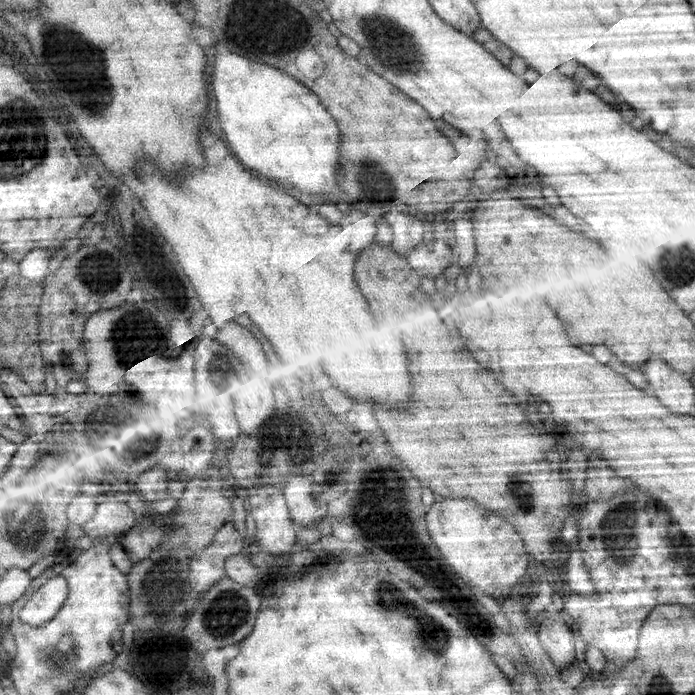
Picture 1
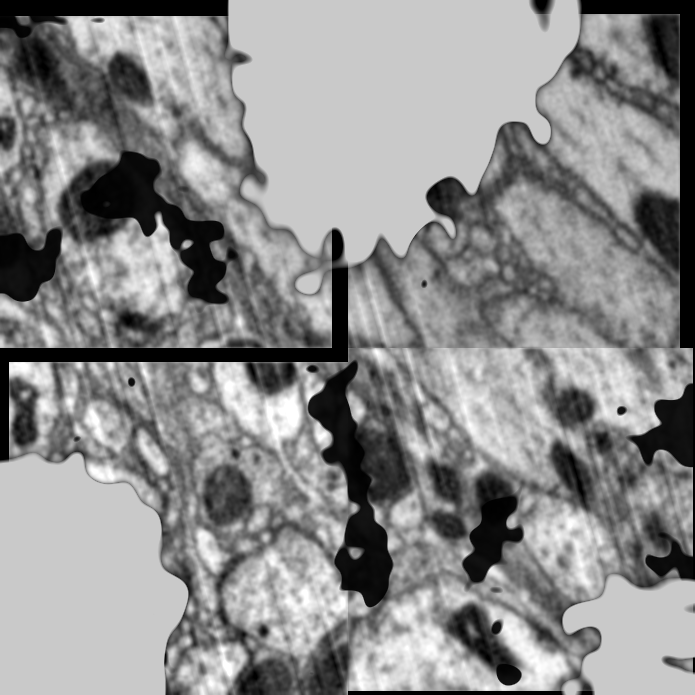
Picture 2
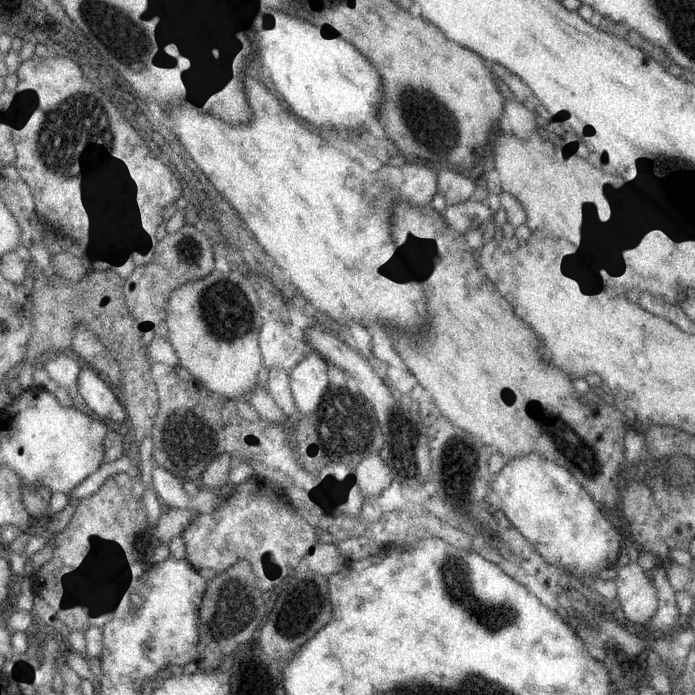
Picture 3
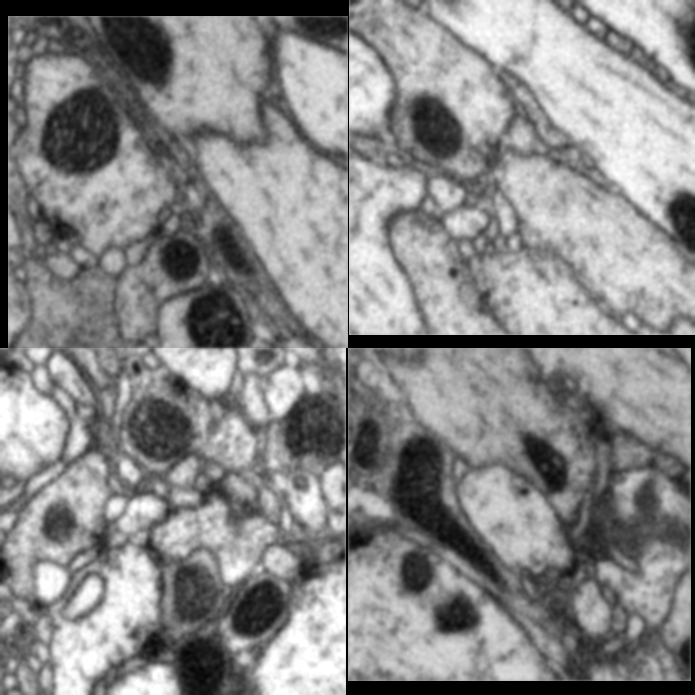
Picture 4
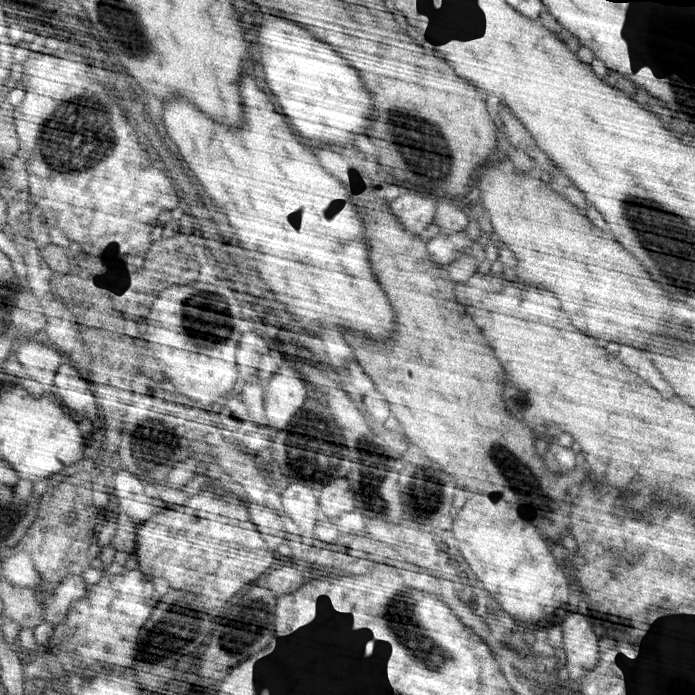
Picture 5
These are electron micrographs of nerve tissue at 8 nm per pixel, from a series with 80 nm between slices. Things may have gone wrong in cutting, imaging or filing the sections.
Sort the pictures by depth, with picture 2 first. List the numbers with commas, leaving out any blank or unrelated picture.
2, 5, 3, 4, 1

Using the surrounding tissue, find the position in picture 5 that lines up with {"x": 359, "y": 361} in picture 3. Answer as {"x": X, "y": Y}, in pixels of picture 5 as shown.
{"x": 336, "y": 388}

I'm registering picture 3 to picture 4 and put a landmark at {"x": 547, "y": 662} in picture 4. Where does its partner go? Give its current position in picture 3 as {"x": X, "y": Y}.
{"x": 599, "y": 654}

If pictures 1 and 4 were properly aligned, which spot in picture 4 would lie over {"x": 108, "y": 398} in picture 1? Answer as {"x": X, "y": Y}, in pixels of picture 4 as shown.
{"x": 151, "y": 389}

